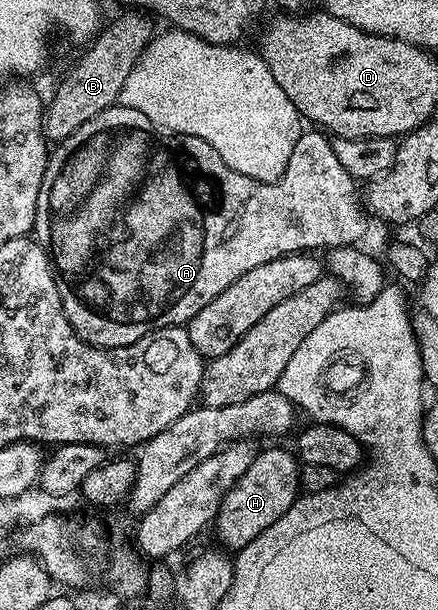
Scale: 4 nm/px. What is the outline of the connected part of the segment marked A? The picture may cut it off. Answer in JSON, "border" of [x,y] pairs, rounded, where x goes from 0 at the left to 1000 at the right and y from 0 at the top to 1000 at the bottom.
{"border":[[[263,174],[219,187],[192,207],[183,207],[151,230],[130,238],[132,243],[112,251],[100,292],[87,320],[82,357],[78,359],[75,392],[112,418],[114,438],[123,443],[128,469],[137,475],[137,489],[146,502],[146,515],[164,534],[164,541],[196,564],[221,570],[281,570],[320,554],[329,554],[356,538],[393,538],[432,531],[502,475],[521,475],[548,449],[566,449],[566,443],[584,443],[584,436],[603,436],[603,430],[621,430],[642,420],[664,420],[671,413],[696,415],[701,410],[737,407],[788,407],[820,398],[817,392],[836,380],[838,349],[822,326],[822,308],[808,290],[776,272],[776,259],[767,259],[756,225],[735,213],[692,215],[689,225],[676,233],[676,246],[667,246],[667,259],[658,259],[658,272],[635,295],[605,302],[584,292],[566,292],[539,279],[530,279],[466,233],[466,226],[447,226],[409,216],[372,216],[320,180]]]}

